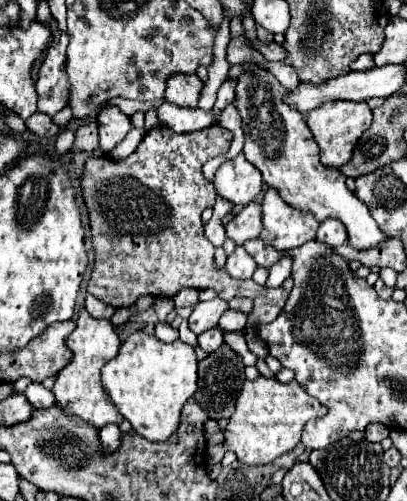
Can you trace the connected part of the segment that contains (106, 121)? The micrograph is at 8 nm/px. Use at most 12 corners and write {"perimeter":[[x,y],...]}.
{"perimeter":[[102,108],[98,136],[110,154],[126,138],[130,116],[118,108]]}

